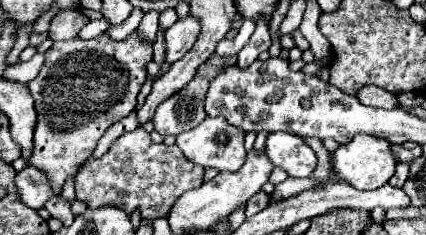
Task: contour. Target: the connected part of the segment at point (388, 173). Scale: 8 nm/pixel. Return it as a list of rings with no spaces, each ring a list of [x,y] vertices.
[[[359,134],[351,142],[341,144],[331,156],[333,156],[335,172],[359,190],[375,190],[375,188],[387,184],[395,172],[395,158],[389,150],[389,144],[385,140],[369,136],[369,134]]]

